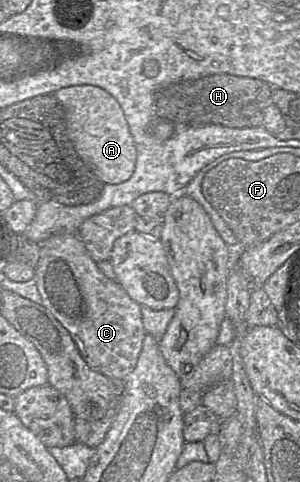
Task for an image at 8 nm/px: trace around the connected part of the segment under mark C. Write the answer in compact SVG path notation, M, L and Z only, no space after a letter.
M55 234L39 244L34 279L43 306L69 332L87 365L109 379L124 380L137 364L146 335L141 306L101 272L78 234Z

